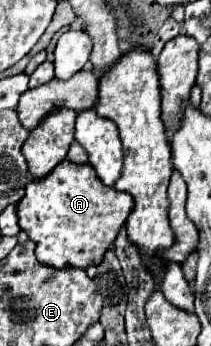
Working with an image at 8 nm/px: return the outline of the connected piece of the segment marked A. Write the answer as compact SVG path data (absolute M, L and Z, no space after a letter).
M62 160L48 176L30 180L24 198L16 204L20 228L36 242L36 258L54 268L100 264L132 206L134 200L128 192L104 186L90 164L74 164L70 160Z

